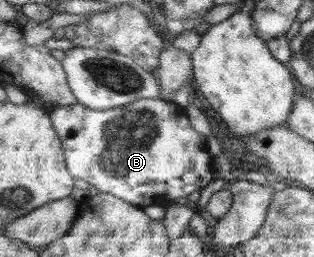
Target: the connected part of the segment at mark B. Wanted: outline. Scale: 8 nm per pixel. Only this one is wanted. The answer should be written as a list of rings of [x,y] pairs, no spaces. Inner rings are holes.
[[[159,98],[139,99],[121,108],[105,111],[75,103],[50,109],[49,114],[59,137],[62,138],[67,168],[72,176],[93,185],[99,192],[112,193],[133,205],[144,208],[147,205],[159,204],[167,207],[173,199],[187,197],[204,186],[211,185],[218,178],[213,156],[207,150],[206,137],[199,135],[191,127],[185,108],[175,102]],[[191,173],[199,176],[198,183],[185,181],[185,175]]]

